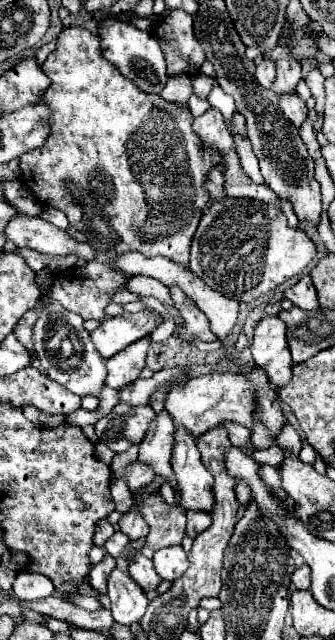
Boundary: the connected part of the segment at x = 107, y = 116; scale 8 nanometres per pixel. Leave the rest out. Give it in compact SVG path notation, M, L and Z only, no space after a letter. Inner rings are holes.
M81 26L65 28L59 34L57 48L45 60L43 70L51 78L51 86L41 96L41 102L51 108L51 134L41 148L25 152L19 158L21 182L27 184L47 206L65 212L71 226L83 230L89 244L97 250L97 260L89 262L85 268L55 276L45 300L61 302L63 308L79 312L85 320L105 320L105 306L113 292L117 288L121 290L127 282L123 272L107 266L109 258L127 250L137 250L145 256L165 256L173 262L187 264L191 238L197 230L203 208L209 202L207 192L203 190L203 180L207 170L211 170L221 156L215 148L205 146L193 132L193 114L187 104L167 102L159 94L145 94L135 88L135 84L101 56L99 38ZM99 176L111 180L109 194L101 194L95 186Z

